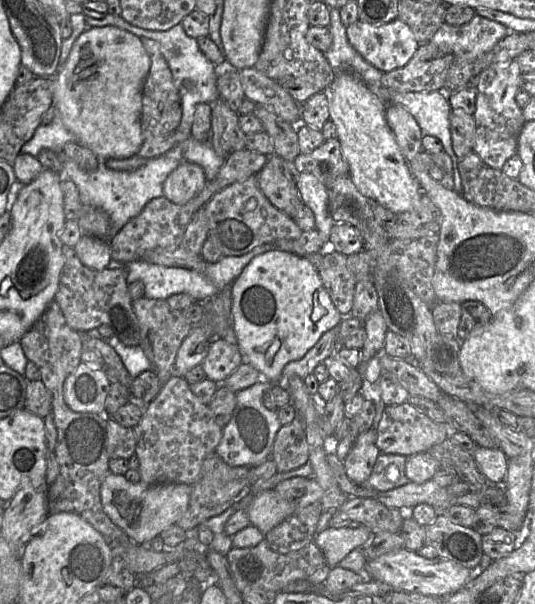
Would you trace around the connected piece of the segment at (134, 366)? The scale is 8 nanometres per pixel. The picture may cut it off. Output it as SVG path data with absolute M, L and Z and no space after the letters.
M97 329L89 330L87 334L93 338L103 340L112 347L132 378L137 377L144 371L153 370L153 364L141 346L126 346L117 337L103 337Z

